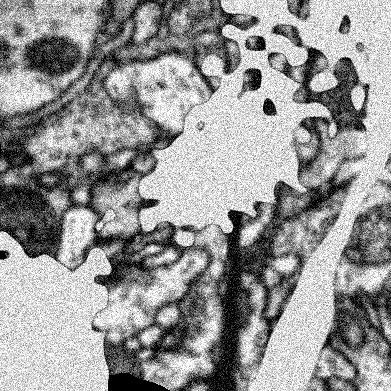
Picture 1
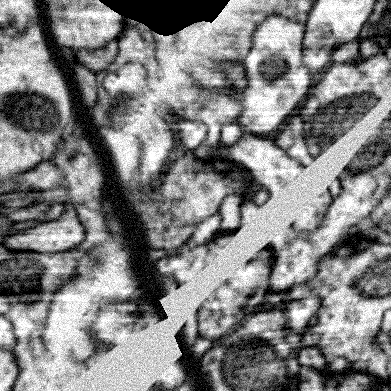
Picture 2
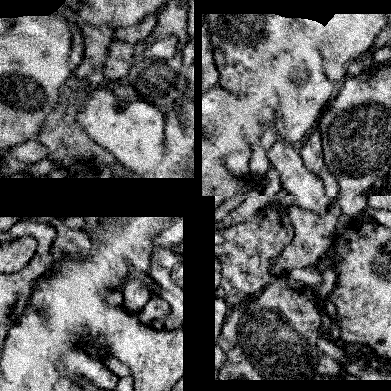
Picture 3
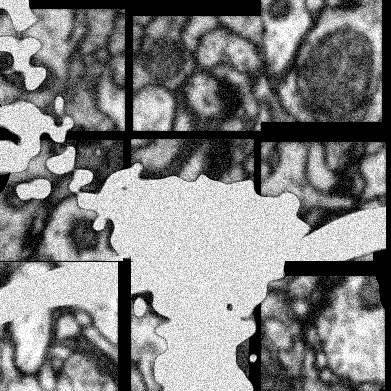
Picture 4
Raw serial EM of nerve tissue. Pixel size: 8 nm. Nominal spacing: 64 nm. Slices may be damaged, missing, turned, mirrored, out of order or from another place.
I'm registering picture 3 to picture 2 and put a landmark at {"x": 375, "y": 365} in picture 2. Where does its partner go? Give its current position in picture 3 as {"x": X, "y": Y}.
{"x": 386, "y": 349}

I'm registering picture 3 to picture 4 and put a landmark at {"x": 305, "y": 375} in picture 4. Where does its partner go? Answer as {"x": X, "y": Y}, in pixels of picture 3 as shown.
{"x": 324, "y": 345}

